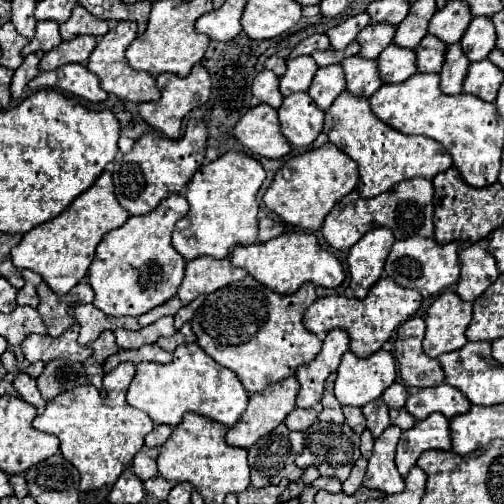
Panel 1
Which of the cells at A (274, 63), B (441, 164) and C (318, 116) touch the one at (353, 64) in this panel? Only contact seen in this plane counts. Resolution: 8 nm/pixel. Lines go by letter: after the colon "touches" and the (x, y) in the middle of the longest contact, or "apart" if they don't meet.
A: apart
B: touches (356, 95)
C: apart

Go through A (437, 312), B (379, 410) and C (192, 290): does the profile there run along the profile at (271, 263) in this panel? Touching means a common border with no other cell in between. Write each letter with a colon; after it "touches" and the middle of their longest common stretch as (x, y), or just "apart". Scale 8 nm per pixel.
A: apart
B: apart
C: touches (238, 266)

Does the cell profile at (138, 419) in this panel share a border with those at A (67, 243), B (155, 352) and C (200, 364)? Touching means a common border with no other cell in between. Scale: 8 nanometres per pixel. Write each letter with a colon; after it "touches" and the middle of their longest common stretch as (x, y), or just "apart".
A: apart
B: touches (119, 363)
C: touches (132, 405)

